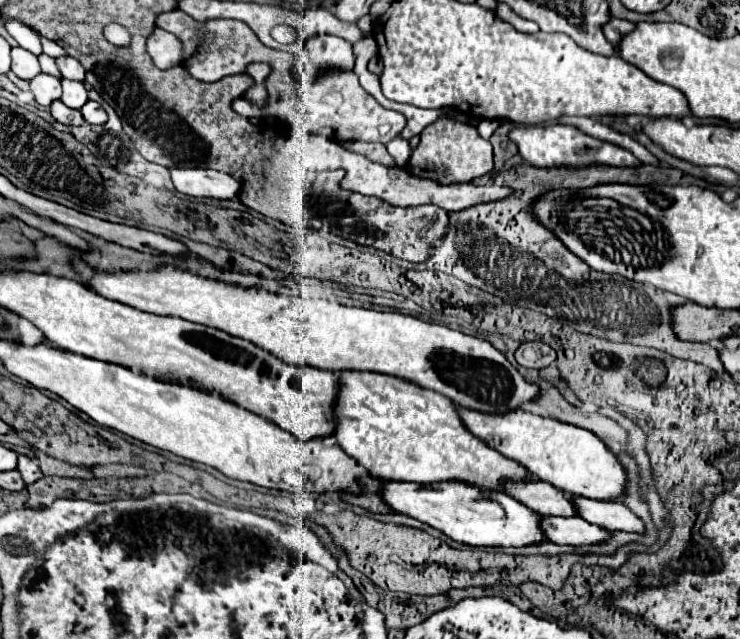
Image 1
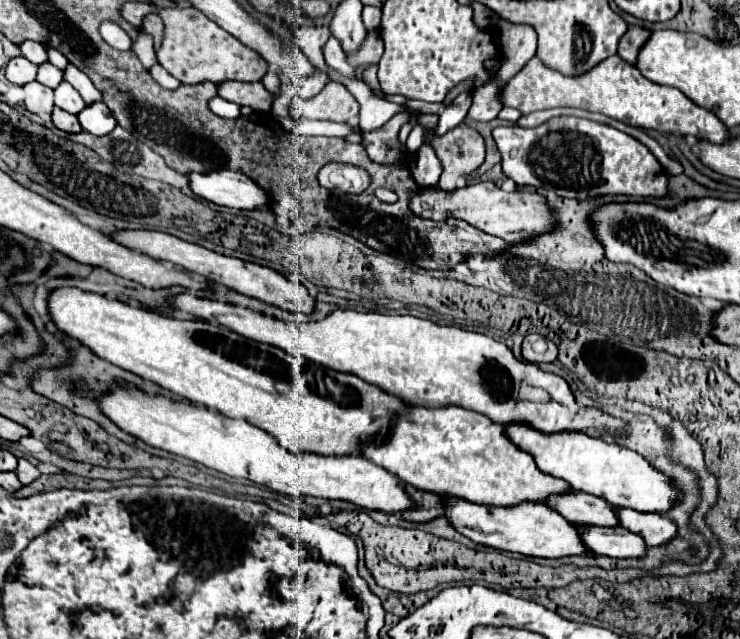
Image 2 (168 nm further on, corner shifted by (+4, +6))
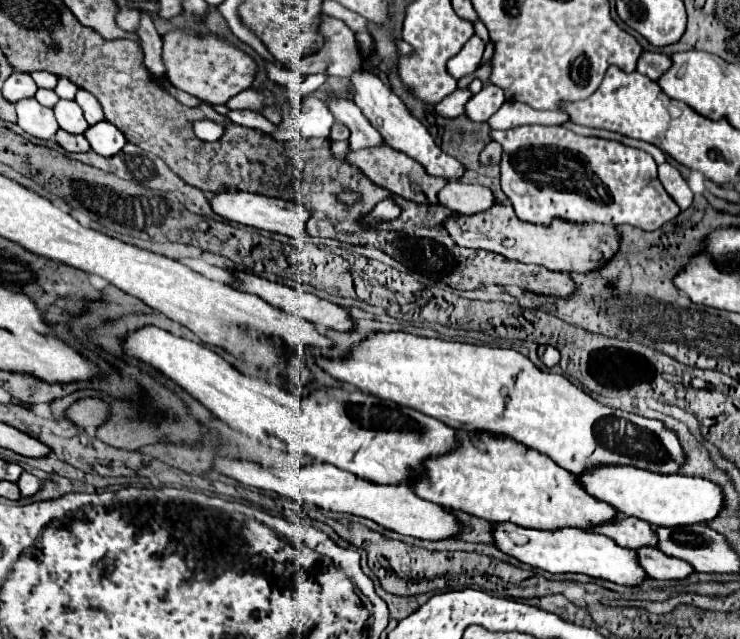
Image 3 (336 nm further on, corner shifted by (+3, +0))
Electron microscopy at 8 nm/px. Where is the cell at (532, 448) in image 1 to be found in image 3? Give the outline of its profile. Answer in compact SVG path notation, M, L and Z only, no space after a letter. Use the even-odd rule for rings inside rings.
M611 466L611 468L595 468L595 472L587 472L587 476L579 476L583 486L591 496L611 504L623 516L635 516L653 526L691 526L699 522L709 522L715 518L723 504L721 488L705 478L691 478L683 474L663 474L655 476L655 472L643 472L641 468L627 466Z

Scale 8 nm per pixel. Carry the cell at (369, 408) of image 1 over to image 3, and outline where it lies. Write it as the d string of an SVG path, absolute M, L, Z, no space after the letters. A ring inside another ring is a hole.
M455 430L455 436L459 436L459 448L455 448L455 452L447 452L447 456L427 460L427 472L423 472L419 480L413 480L411 486L415 494L419 494L423 500L435 502L443 508L463 510L489 522L513 522L537 530L557 530L563 526L589 530L591 526L609 522L617 516L617 510L613 506L589 496L585 488L577 482L577 476L573 472L563 470L551 458L539 452L531 452L531 448L523 448L523 444L515 444L515 440L507 436L495 438L491 432L467 430Z

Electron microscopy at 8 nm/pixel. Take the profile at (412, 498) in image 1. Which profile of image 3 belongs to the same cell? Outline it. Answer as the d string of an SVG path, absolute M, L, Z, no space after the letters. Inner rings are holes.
M493 524L491 536L495 548L499 548L501 552L517 558L523 564L547 570L551 574L581 572L591 578L603 578L625 586L637 586L647 578L645 570L637 564L635 550L621 548L611 538L601 534L579 532L579 528L561 528L559 532L539 532L533 528L519 528L515 524Z

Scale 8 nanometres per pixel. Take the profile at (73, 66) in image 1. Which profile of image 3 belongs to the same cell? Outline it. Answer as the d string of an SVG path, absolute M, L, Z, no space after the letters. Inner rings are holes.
M77 90L75 100L77 100L77 104L83 108L83 112L85 112L85 120L87 120L89 124L97 124L97 122L105 120L105 116L103 116L103 108L101 108L99 100L97 100L91 92L87 92L87 90Z

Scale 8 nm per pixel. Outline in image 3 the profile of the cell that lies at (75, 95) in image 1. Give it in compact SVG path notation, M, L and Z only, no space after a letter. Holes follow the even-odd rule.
M59 100L55 104L55 118L59 122L59 126L71 134L83 134L89 124L83 116L83 110L79 108L79 104L75 100Z

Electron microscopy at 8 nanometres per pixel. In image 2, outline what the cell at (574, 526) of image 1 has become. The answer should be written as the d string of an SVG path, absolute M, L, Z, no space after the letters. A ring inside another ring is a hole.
M582 526L586 530L586 546L594 554L604 554L612 558L642 558L646 556L646 542L642 536L632 534L626 528L606 530L600 526Z

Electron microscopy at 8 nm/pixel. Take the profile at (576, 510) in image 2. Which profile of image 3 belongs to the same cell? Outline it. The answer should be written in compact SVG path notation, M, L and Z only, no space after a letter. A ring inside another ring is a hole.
M619 514L615 524L603 524L603 528L595 528L595 532L613 538L623 548L641 548L641 546L655 546L657 536L651 524L639 518L627 518Z

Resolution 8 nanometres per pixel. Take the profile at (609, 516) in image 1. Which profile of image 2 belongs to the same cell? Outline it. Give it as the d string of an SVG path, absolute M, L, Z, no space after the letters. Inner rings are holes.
M618 508L622 510L622 526L634 534L642 534L642 538L646 538L646 544L650 546L664 546L668 542L672 542L678 536L678 526L672 518L662 516L662 514L642 514L642 512L634 512L630 508Z

